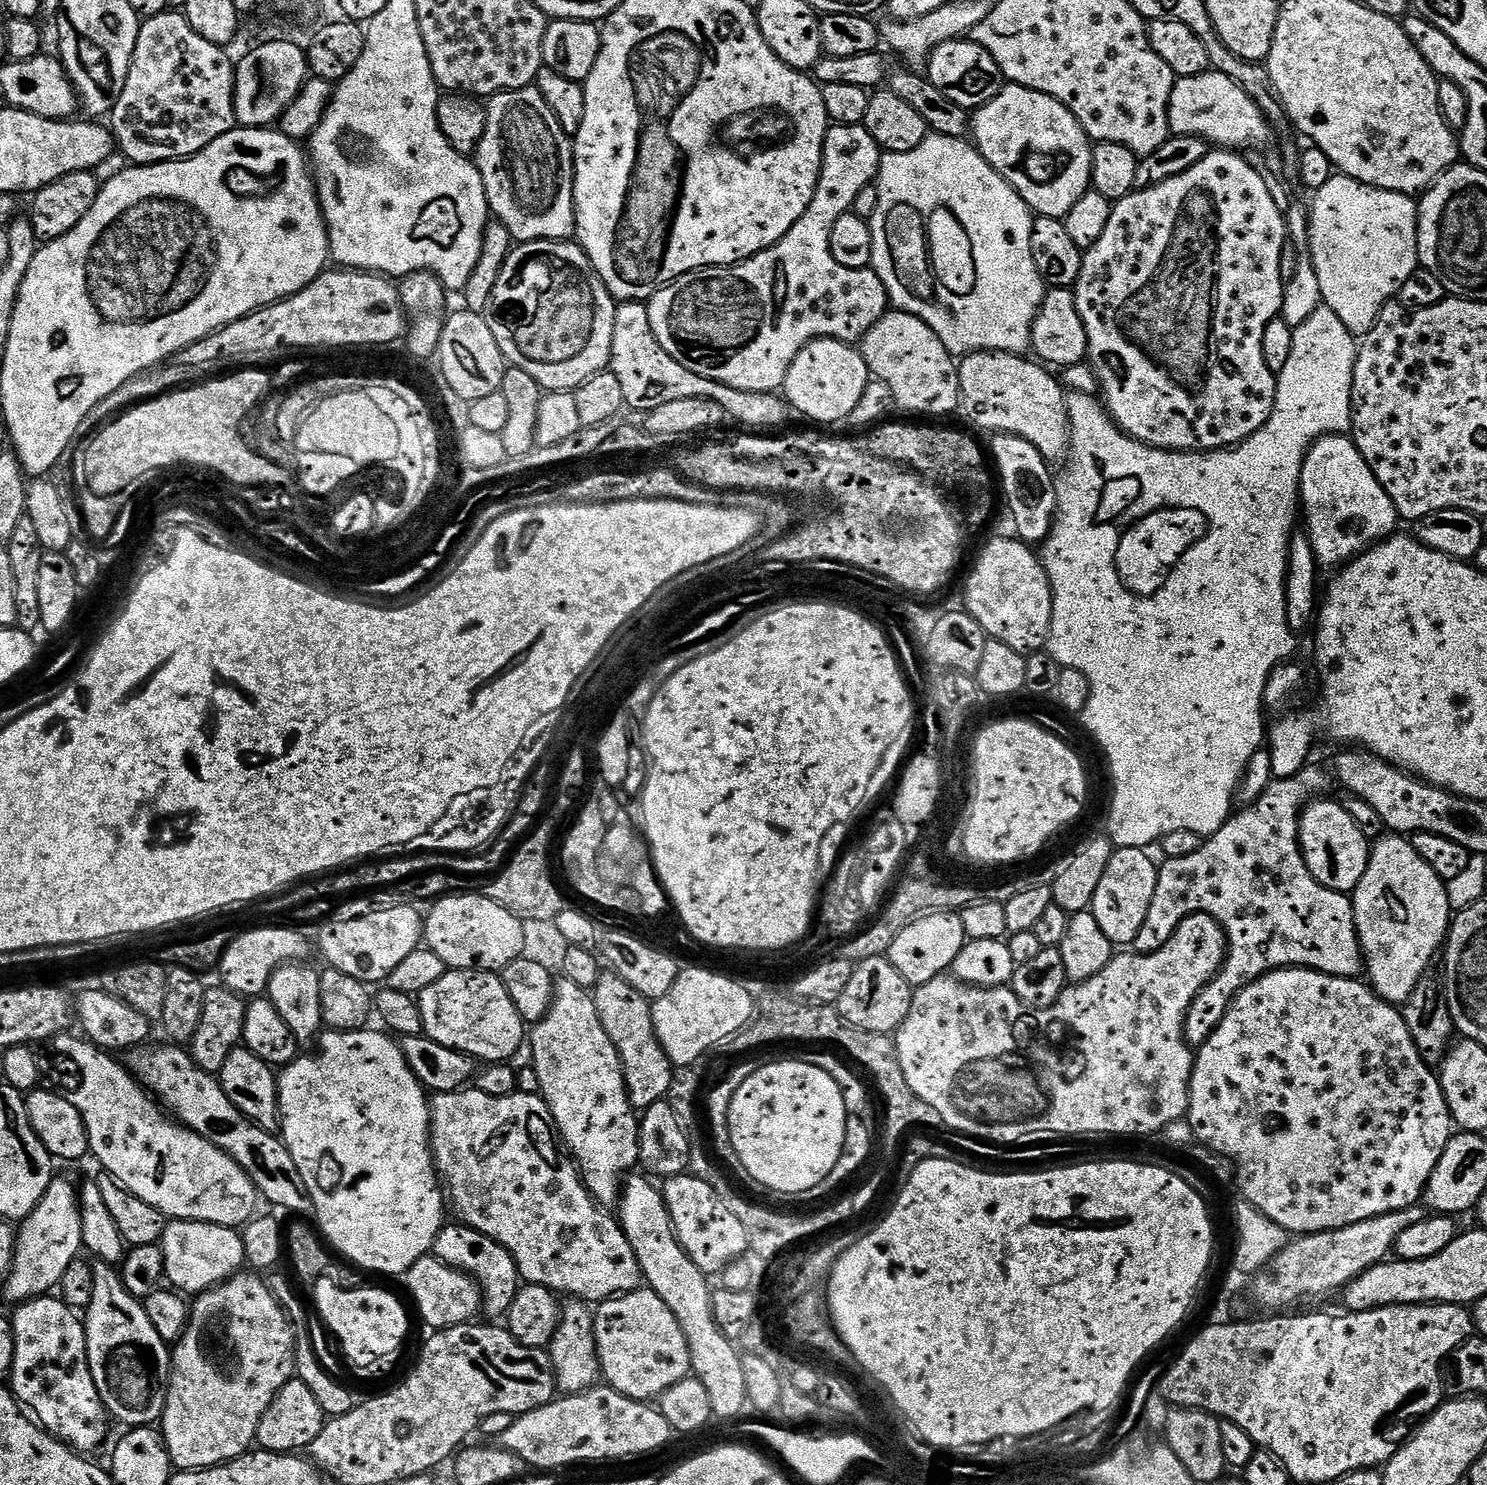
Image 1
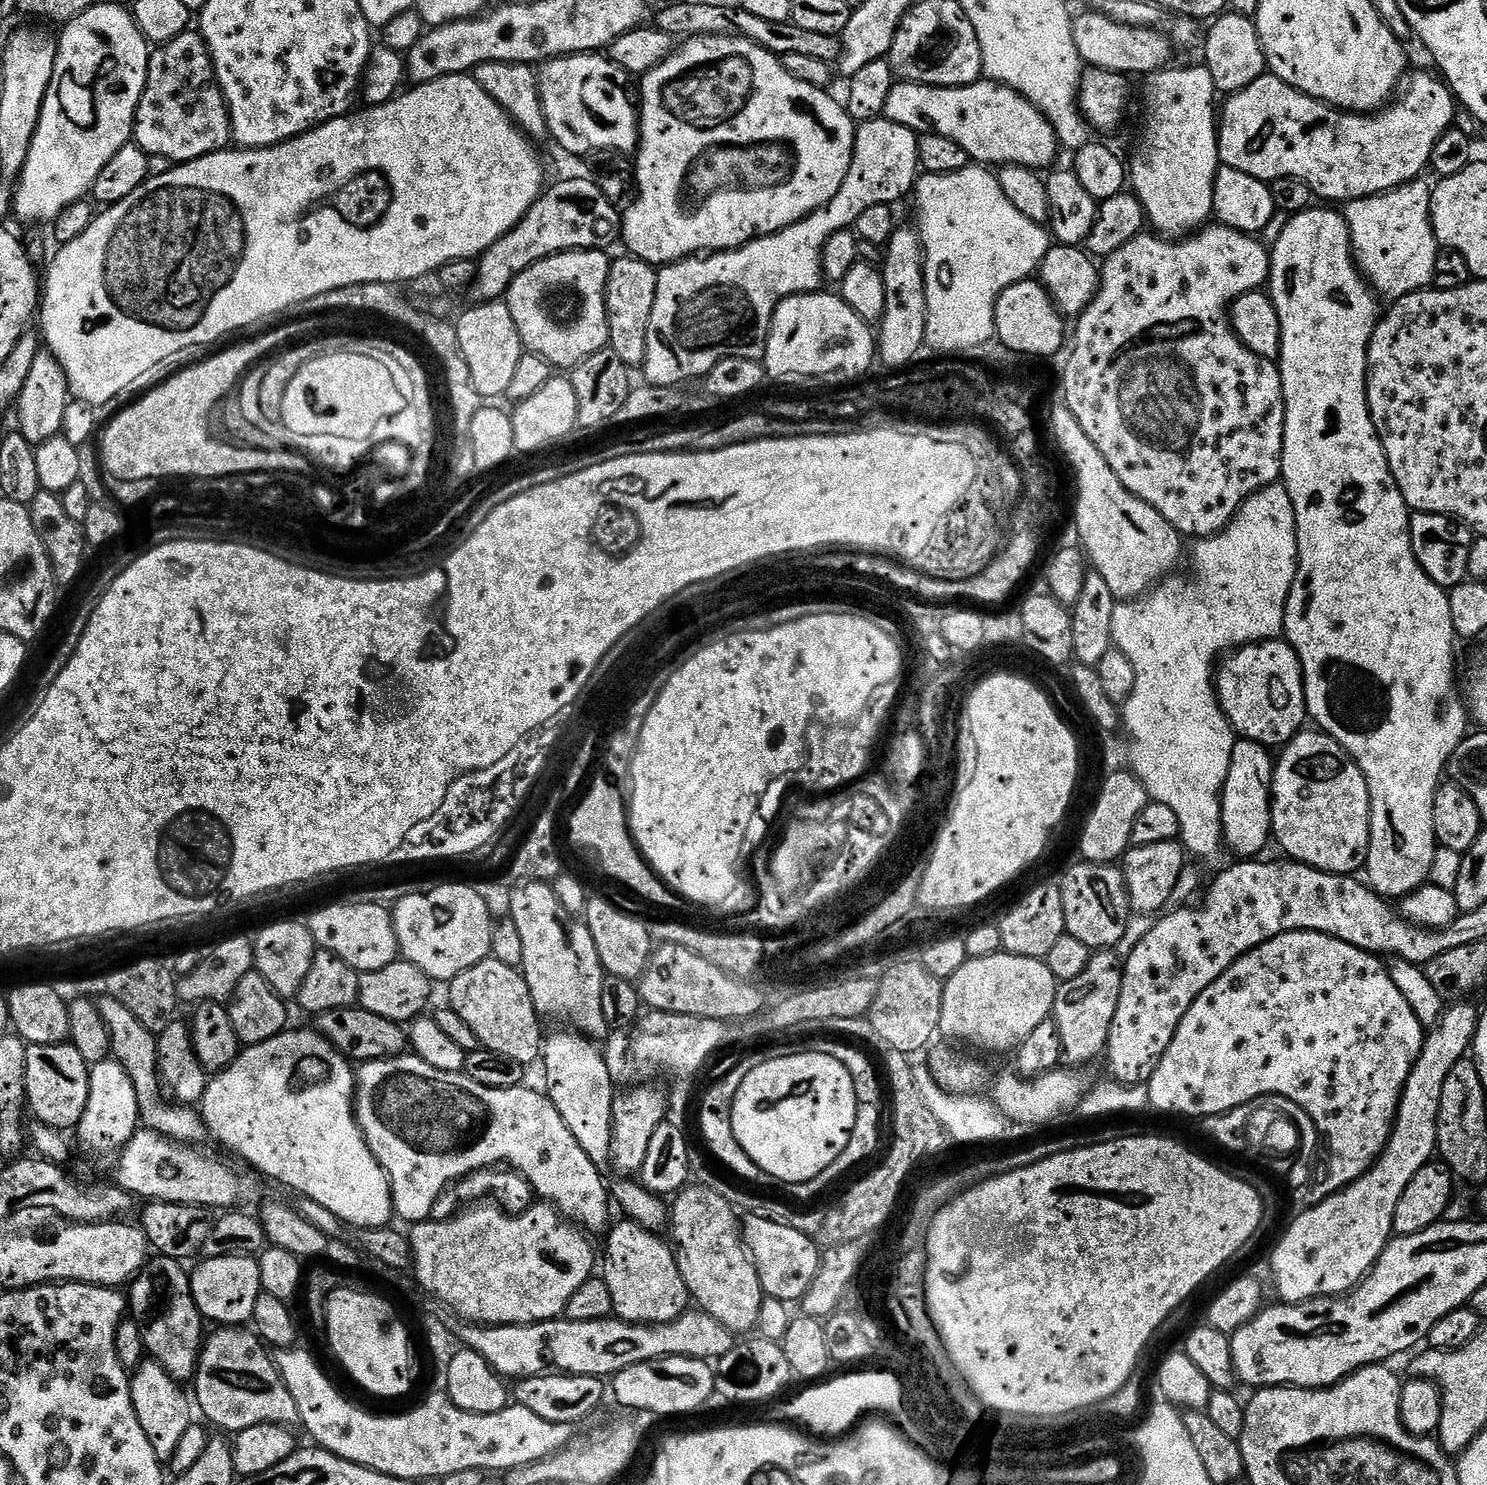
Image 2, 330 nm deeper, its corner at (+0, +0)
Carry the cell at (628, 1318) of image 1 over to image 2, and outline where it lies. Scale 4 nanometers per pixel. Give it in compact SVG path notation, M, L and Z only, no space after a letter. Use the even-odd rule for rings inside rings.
M624 1218L621 1221L621 1224L613 1223L607 1233L608 1245L604 1248L604 1272L602 1272L602 1279L606 1282L606 1286L610 1286L615 1319L624 1320L627 1324L649 1326L674 1322L690 1308L688 1287L682 1278L682 1270L678 1270L676 1265L675 1251L667 1239L659 1240L661 1237L657 1233L646 1231L642 1225L636 1224L633 1220Z

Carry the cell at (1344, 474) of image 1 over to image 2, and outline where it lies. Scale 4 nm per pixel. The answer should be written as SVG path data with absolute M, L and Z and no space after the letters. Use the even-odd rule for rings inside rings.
M1313 206L1306 209L1304 212L1298 212L1287 217L1288 225L1281 230L1276 236L1276 245L1271 245L1270 259L1272 265L1268 271L1268 284L1270 285L1270 295L1274 302L1274 310L1278 310L1278 318L1282 326L1282 350L1278 367L1280 369L1280 377L1282 378L1282 390L1284 391L1284 449L1282 450L1282 458L1280 459L1280 471L1282 473L1282 483L1284 489L1290 494L1290 502L1294 502L1294 514L1296 515L1296 541L1298 542L1298 560L1296 561L1296 577L1292 583L1292 589L1288 595L1288 605L1284 607L1284 636L1289 644L1296 652L1300 664L1304 667L1304 697L1306 698L1306 712L1309 717L1316 719L1315 727L1321 732L1327 732L1328 735L1335 738L1343 748L1352 755L1352 760L1364 771L1366 778L1366 786L1370 794L1370 802L1372 803L1372 837L1370 838L1370 846L1368 847L1368 863L1366 865L1367 883L1370 885L1373 892L1377 892L1379 896L1385 898L1403 898L1412 893L1415 888L1424 887L1428 876L1432 872L1432 863L1436 860L1436 852L1438 853L1438 845L1436 835L1434 834L1434 798L1436 797L1436 789L1442 783L1442 777L1446 772L1446 765L1449 758L1454 754L1454 750L1458 750L1458 746L1464 741L1465 736L1469 735L1470 714L1469 711L1460 705L1460 696L1456 693L1456 644L1458 645L1458 637L1454 630L1454 621L1450 618L1450 602L1445 589L1439 588L1432 579L1426 574L1426 570L1422 570L1422 566L1418 562L1418 558L1414 554L1414 546L1410 538L1410 509L1406 501L1402 498L1402 490L1398 490L1398 482L1394 482L1394 478L1388 469L1386 462L1386 454L1382 450L1382 442L1376 433L1376 427L1372 421L1372 415L1368 409L1368 344L1372 341L1372 335L1376 329L1378 319L1378 311L1376 312L1376 303L1378 297L1372 291L1367 280L1364 279L1361 271L1356 266L1356 258L1352 255L1352 235L1348 229L1348 224L1345 222L1343 215L1339 211L1336 212L1332 206Z

